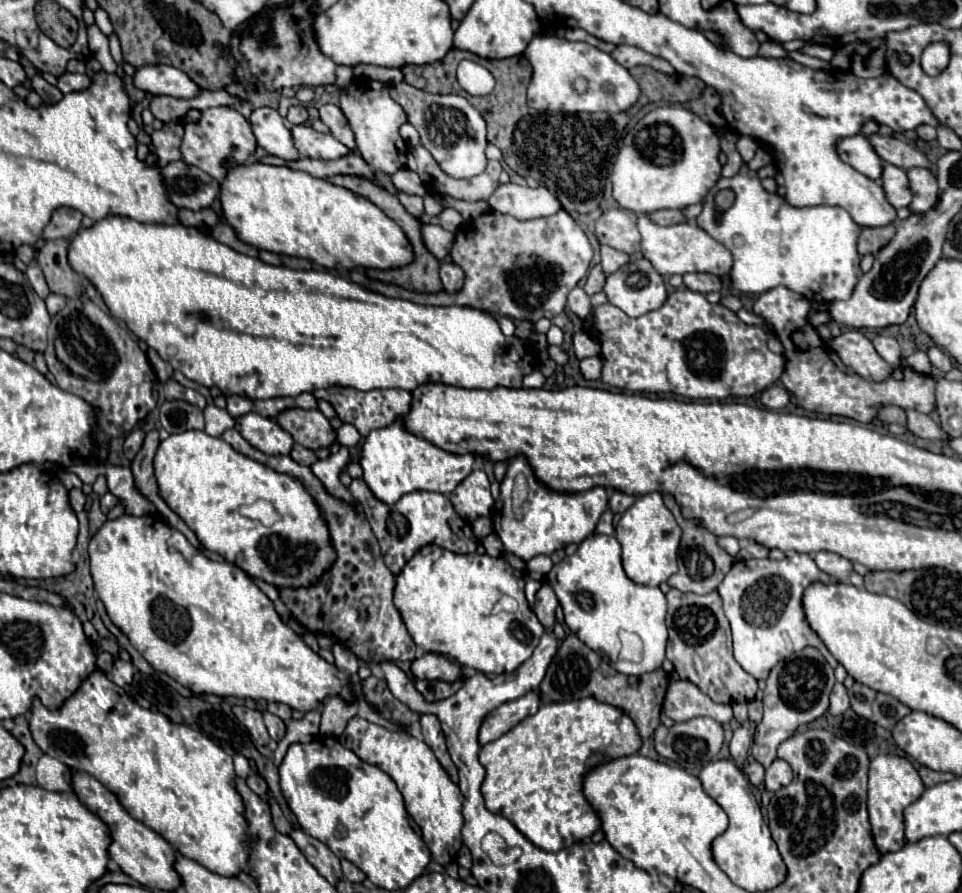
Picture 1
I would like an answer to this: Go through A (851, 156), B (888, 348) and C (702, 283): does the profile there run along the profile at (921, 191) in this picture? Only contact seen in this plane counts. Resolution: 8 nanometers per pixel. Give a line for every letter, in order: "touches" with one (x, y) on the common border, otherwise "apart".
A: apart
B: apart
C: apart

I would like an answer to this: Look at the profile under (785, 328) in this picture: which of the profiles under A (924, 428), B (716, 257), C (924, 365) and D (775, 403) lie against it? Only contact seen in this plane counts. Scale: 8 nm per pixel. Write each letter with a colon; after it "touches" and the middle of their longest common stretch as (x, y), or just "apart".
A: touches (919, 411)
B: apart
C: touches (920, 371)
D: touches (786, 389)

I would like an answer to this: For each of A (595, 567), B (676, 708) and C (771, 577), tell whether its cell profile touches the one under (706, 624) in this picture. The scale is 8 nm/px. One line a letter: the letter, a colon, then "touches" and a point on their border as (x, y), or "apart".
A: touches (665, 625)
B: touches (705, 693)
C: touches (732, 642)

